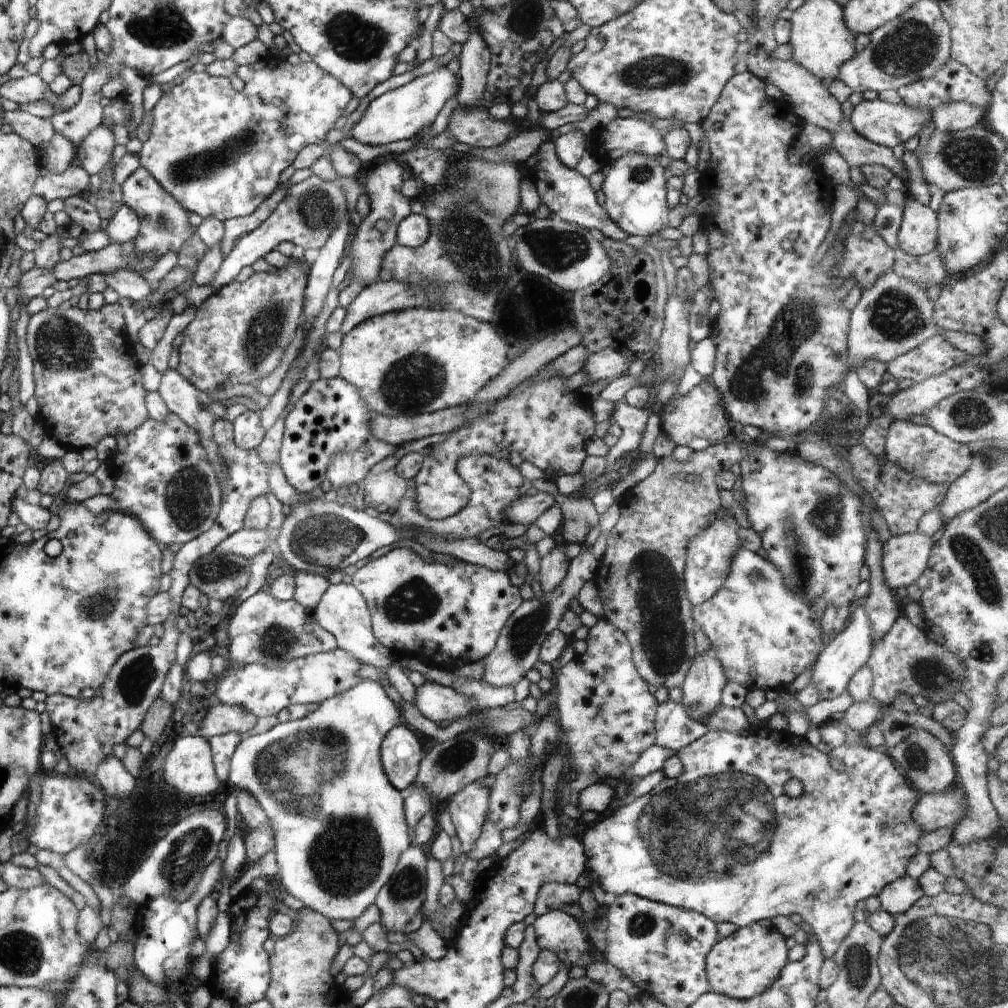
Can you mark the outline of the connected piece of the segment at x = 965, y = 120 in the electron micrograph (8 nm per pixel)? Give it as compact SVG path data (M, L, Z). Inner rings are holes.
M956 101L938 107L932 112L935 128L941 131L963 131L982 124L981 108L969 102Z

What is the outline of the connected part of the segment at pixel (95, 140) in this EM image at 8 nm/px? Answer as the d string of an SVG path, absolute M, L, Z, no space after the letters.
M101 124L79 144L72 164L82 167L89 175L99 174L111 160L116 144L112 131Z

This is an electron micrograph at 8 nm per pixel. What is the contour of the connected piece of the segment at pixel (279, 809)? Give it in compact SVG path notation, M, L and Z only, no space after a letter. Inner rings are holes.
M362 678L350 690L323 700L316 710L300 719L279 722L270 730L257 735L240 735L240 742L231 756L229 781L236 790L248 791L260 803L268 817L274 839L272 851L277 860L280 882L304 907L323 914L331 921L356 920L375 901L378 891L392 878L400 855L411 846L404 810L404 793L390 784L380 758L381 742L389 730L400 724L400 713L397 703L392 701L380 683Z

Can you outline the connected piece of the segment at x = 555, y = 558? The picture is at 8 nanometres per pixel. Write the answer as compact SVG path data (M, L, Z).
M555 548L540 560L539 583L544 595L551 595L566 578L569 558L565 550Z

